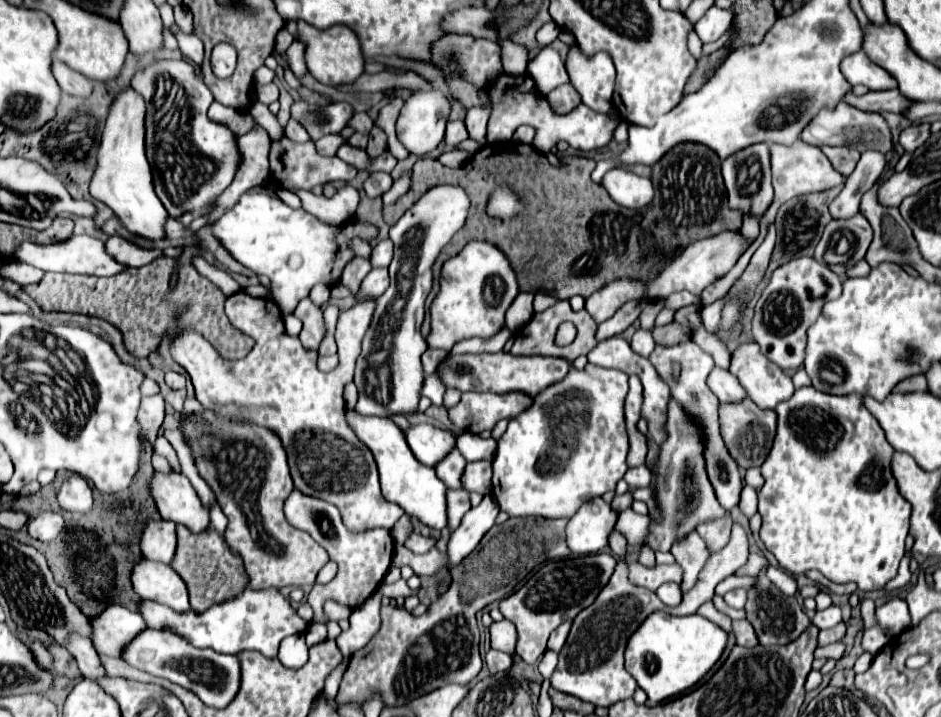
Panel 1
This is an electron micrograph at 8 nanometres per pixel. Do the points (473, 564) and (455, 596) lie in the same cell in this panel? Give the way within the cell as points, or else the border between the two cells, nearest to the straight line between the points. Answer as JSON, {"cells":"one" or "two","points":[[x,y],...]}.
{"cells":"one","points":[[454,592]]}

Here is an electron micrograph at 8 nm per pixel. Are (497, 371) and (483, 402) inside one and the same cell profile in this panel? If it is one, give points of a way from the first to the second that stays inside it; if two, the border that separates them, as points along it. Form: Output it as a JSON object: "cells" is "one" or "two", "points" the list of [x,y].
{"cells":"two","points":[[463,394],[470,391],[492,392],[497,394],[520,392],[526,394],[528,397],[533,398]]}

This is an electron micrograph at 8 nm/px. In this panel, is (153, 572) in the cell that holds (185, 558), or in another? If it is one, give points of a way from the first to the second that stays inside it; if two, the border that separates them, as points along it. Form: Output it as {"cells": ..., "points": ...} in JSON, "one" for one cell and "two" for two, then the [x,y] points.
{"cells":"two","points":[[170,564],[171,568],[180,575],[187,585],[191,610]]}

